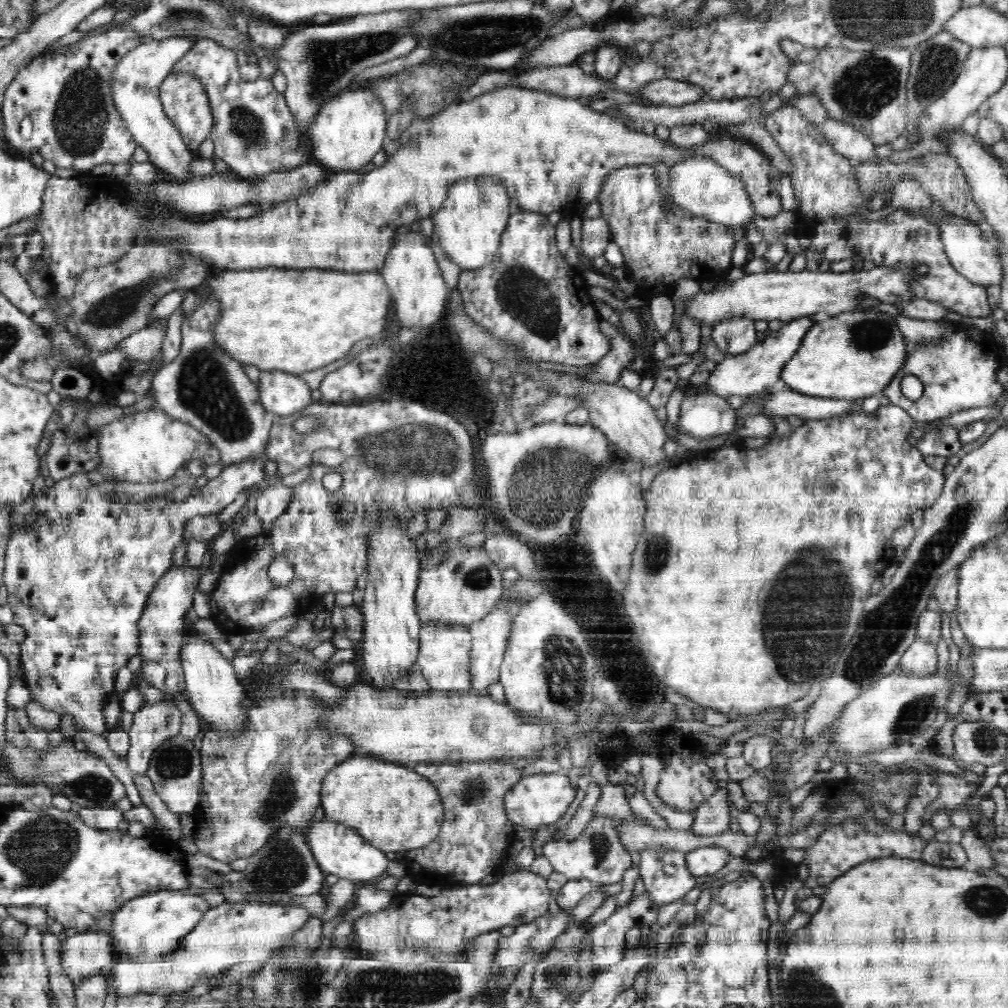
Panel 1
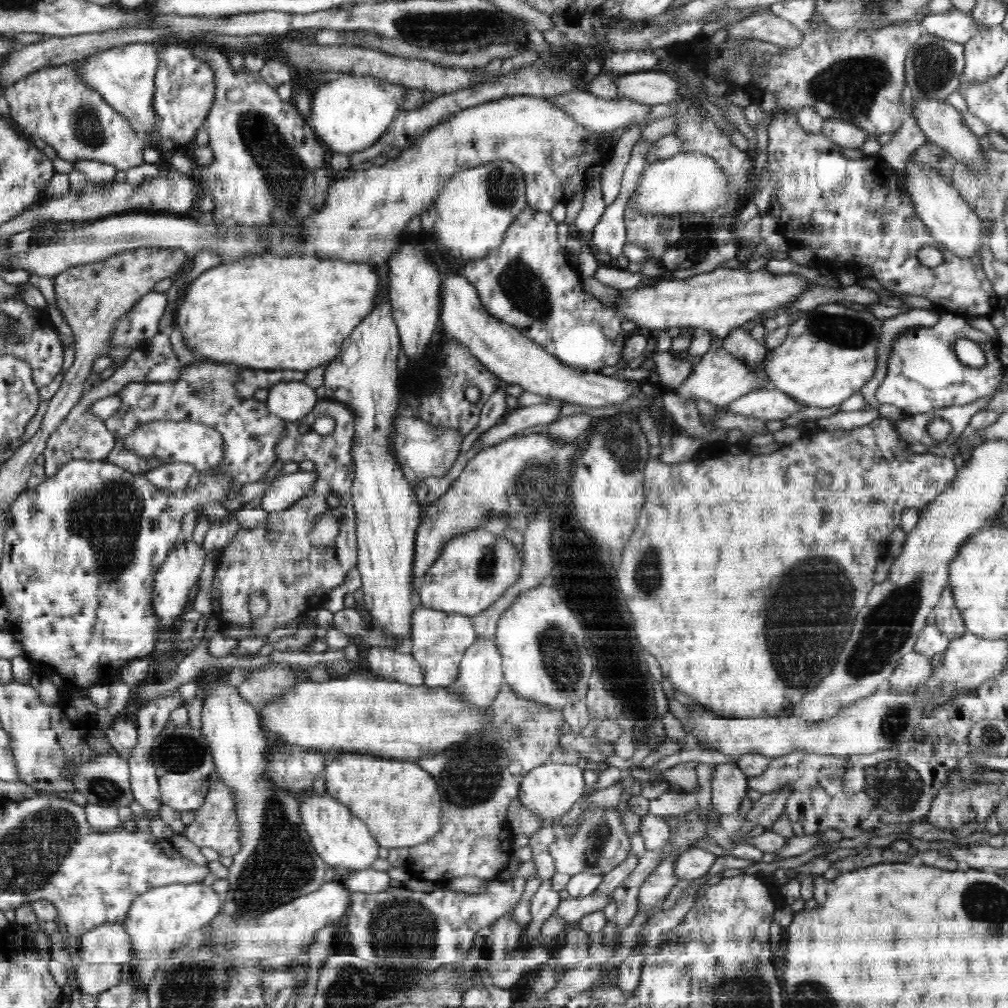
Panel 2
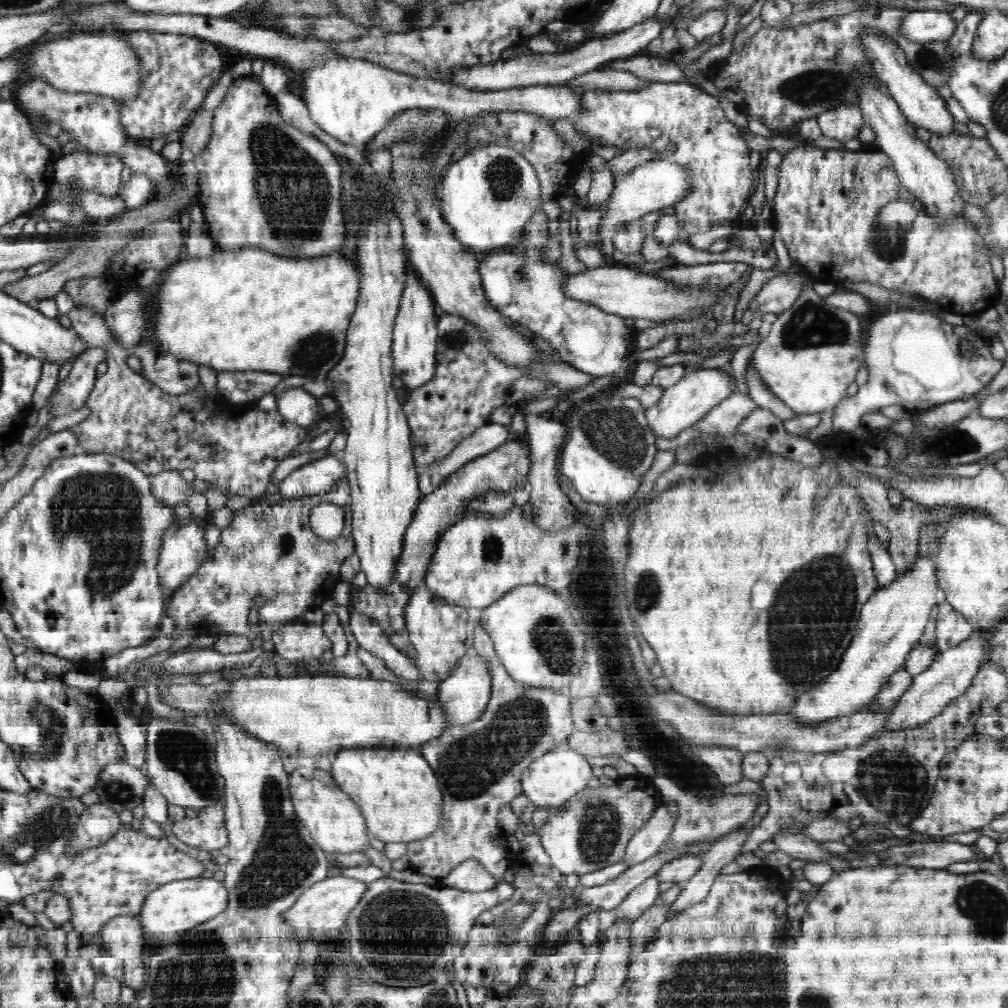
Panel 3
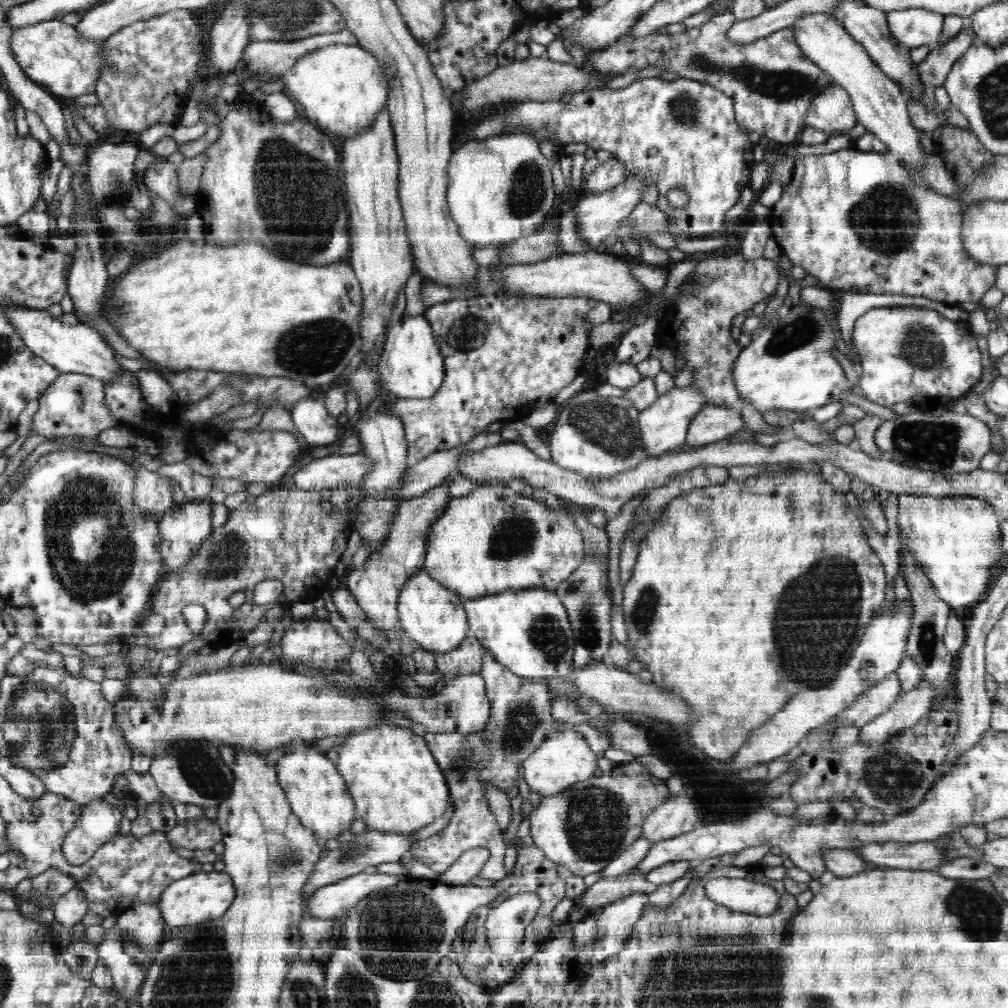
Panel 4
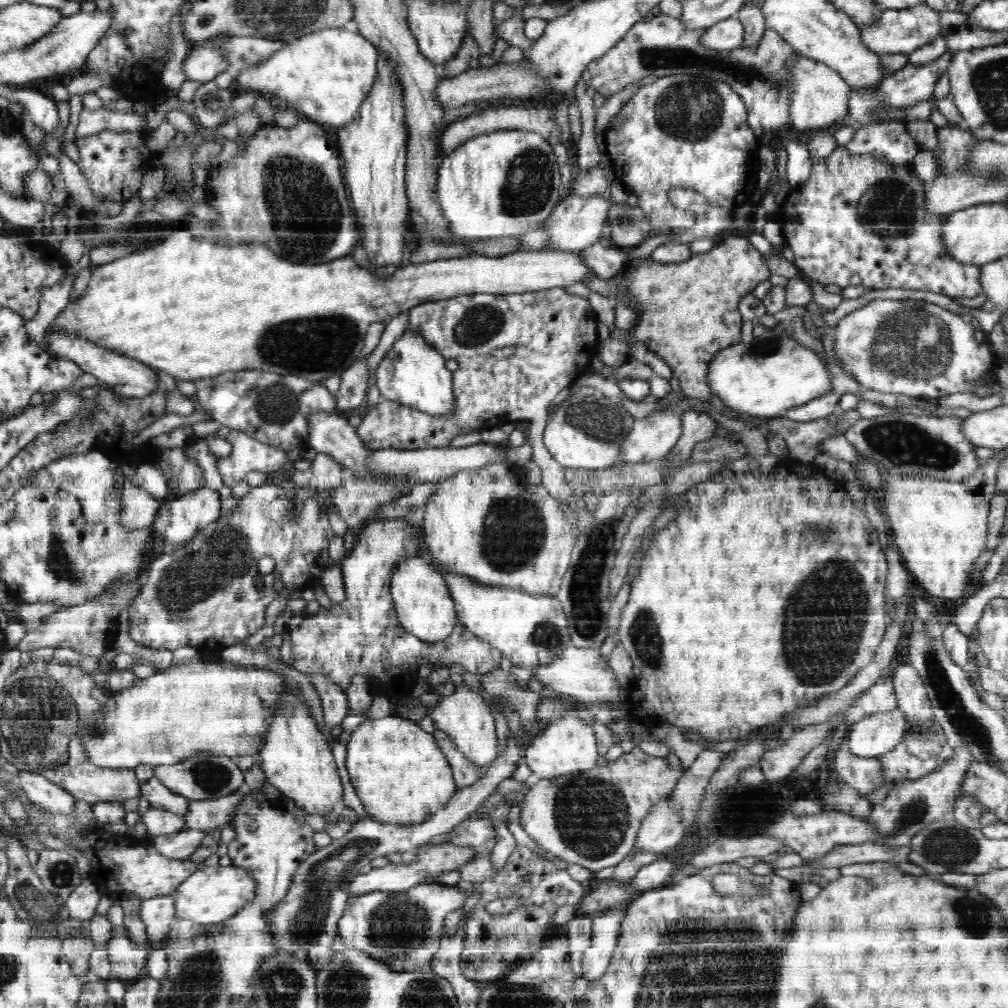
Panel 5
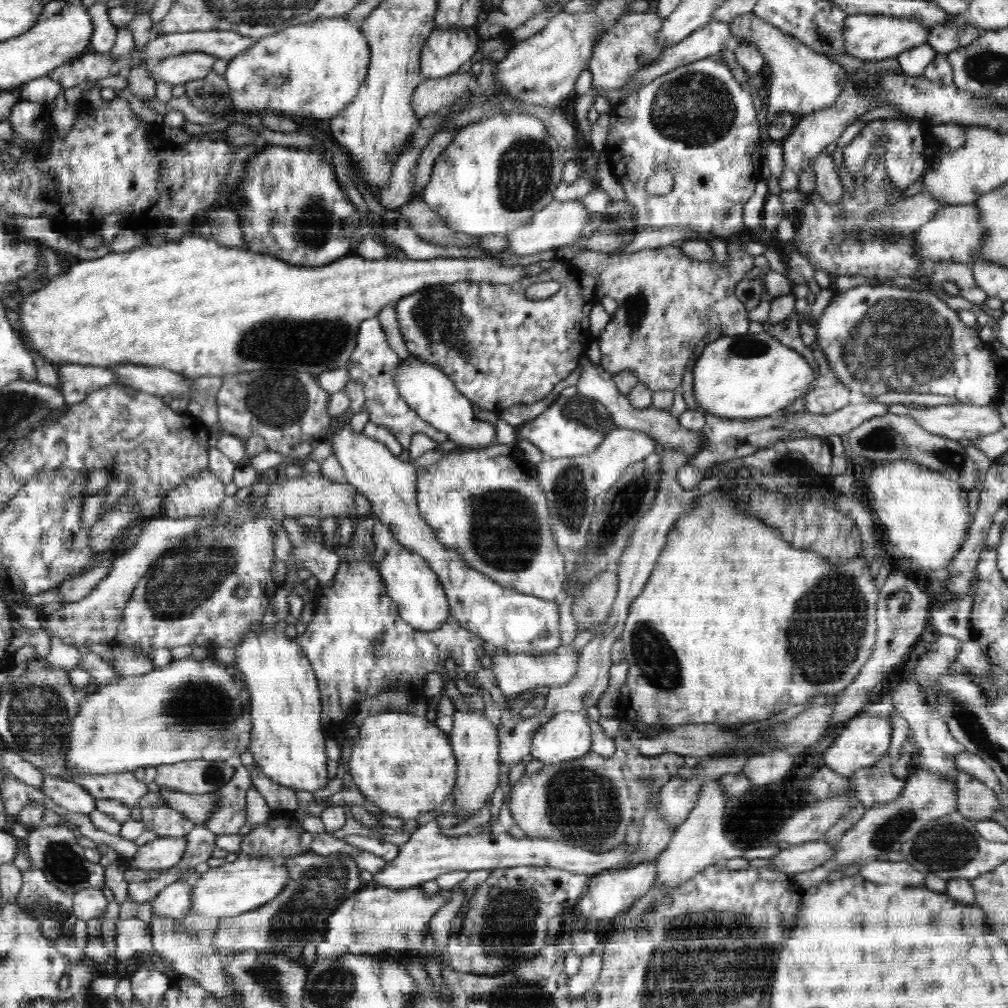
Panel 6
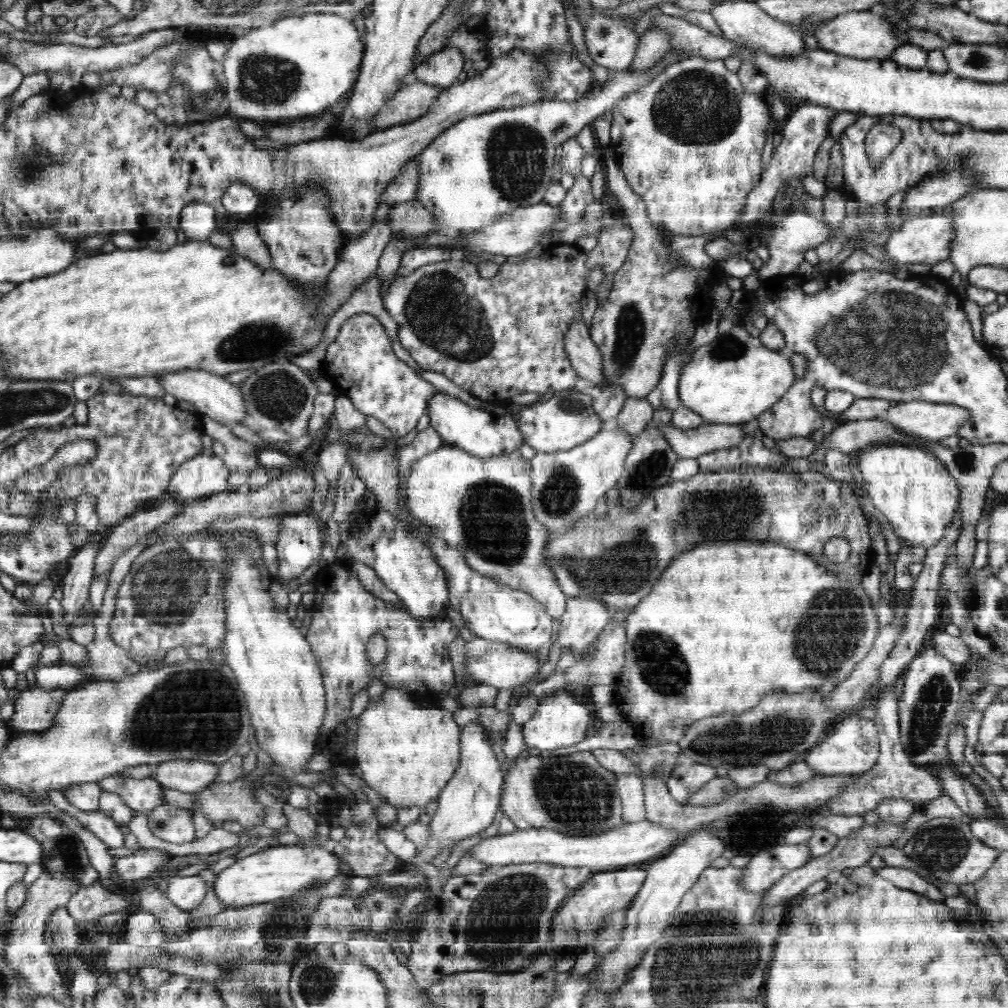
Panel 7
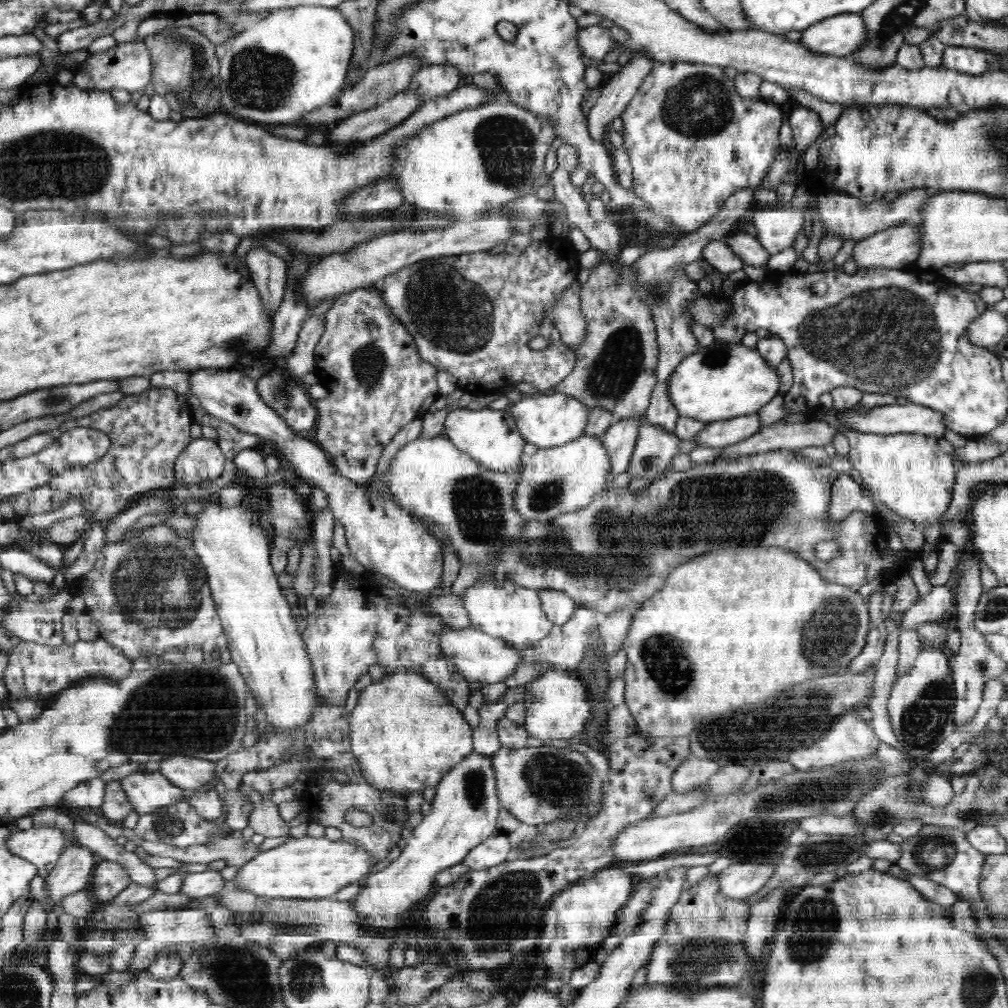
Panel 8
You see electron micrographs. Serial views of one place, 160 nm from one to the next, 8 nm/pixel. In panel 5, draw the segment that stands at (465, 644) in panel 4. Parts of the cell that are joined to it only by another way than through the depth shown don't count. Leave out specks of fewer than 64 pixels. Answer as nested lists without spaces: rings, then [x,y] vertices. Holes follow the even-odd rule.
[[[404,518],[372,519],[356,538],[354,549],[341,562],[342,577],[346,592],[346,600],[340,605],[332,602],[329,609],[320,607],[320,611],[308,619],[304,619],[296,630],[287,630],[279,654],[284,665],[290,666],[307,675],[324,675],[343,692],[347,692],[354,674],[363,674],[369,683],[384,683],[386,676],[414,672],[426,664],[460,664],[465,671],[481,675],[496,670],[503,655],[488,641],[478,638],[472,632],[459,625],[448,638],[440,642],[426,642],[406,633],[397,620],[397,613],[391,596],[391,581],[399,563],[418,557],[414,527]]]

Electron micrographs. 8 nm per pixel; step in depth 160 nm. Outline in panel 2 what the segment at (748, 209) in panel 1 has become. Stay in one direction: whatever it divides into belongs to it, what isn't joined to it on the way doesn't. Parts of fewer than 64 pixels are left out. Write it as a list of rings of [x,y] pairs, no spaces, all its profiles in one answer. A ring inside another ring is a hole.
[[[680,152],[657,163],[646,165],[638,185],[628,202],[633,200],[636,209],[643,214],[668,215],[675,213],[698,213],[706,215],[724,209],[733,196],[728,187],[726,173],[712,157],[696,152]]]

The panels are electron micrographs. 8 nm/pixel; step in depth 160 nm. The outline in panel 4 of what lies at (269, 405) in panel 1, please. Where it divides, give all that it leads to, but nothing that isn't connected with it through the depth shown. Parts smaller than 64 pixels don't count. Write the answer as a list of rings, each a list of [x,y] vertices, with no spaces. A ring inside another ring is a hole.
[[[303,398],[294,404],[290,413],[305,442],[316,447],[329,446],[343,431],[338,417],[326,411],[323,400]]]

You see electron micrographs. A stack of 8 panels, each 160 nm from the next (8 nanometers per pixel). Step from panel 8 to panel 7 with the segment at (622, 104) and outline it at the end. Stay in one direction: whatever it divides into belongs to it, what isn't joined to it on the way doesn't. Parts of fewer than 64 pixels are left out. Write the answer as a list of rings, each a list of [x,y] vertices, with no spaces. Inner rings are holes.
[[[660,27],[647,30],[638,40],[634,62],[626,72],[650,70],[668,51],[670,51],[670,33]]]

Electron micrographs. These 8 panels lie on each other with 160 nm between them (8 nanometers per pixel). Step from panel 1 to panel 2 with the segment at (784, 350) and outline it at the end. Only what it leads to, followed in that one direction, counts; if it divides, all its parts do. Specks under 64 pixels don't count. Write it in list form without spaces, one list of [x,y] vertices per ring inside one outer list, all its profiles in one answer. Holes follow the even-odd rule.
[[[712,337],[713,346],[711,350],[694,365],[692,374],[674,390],[684,400],[706,400],[717,407],[730,404],[732,400],[740,398],[756,388],[769,388],[770,382],[766,375],[765,360],[757,369],[750,369],[746,363],[732,354],[724,351],[723,343],[717,343]]]

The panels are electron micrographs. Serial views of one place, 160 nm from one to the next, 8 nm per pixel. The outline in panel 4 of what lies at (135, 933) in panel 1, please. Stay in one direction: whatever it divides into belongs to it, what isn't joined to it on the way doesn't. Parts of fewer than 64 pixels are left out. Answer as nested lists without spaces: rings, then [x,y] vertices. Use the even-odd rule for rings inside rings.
[[[200,871],[174,881],[166,887],[157,905],[160,907],[162,920],[165,926],[186,926],[186,924],[198,924],[204,920],[212,920],[222,916],[232,904],[236,896],[231,876],[225,871]]]

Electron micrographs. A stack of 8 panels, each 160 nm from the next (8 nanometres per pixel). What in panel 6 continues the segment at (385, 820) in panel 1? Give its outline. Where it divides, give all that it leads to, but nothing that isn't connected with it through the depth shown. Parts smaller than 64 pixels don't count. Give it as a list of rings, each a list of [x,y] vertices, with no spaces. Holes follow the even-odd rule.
[[[389,710],[368,716],[359,728],[356,744],[351,748],[347,774],[358,790],[376,808],[380,808],[392,818],[402,818],[410,822],[422,816],[424,812],[439,809],[455,788],[457,780],[457,760],[451,747],[451,741],[433,722],[422,713],[413,715],[408,712]]]

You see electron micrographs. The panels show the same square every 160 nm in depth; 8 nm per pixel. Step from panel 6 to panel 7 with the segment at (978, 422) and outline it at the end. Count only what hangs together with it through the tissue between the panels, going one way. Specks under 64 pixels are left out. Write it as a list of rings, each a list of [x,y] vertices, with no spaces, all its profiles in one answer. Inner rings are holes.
[[[928,401],[895,402],[882,421],[927,441],[954,436],[970,420],[970,411],[954,404]]]

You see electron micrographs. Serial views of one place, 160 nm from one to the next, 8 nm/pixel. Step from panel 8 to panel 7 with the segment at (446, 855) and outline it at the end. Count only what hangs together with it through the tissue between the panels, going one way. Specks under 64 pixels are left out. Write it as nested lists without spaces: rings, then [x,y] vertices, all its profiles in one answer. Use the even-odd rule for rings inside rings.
[[[480,723],[465,724],[461,727],[459,745],[461,757],[458,768],[436,798],[437,810],[428,825],[431,838],[422,850],[417,850],[415,861],[409,867],[406,865],[405,870],[423,869],[424,864],[431,863],[444,846],[453,844],[454,847],[461,840],[477,836],[493,824],[499,812],[503,772],[488,741],[488,732]]]

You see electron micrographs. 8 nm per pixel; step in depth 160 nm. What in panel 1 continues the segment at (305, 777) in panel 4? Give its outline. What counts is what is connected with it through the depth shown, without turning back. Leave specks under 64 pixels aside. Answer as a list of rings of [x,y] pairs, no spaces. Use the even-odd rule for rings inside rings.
[[[323,816],[319,823],[312,822],[306,836],[313,857],[319,864],[319,868],[326,874],[334,874],[339,879],[345,878],[357,884],[362,884],[387,872],[389,860],[386,853],[372,846],[369,840],[364,840],[362,836],[358,835],[356,829],[332,822]]]

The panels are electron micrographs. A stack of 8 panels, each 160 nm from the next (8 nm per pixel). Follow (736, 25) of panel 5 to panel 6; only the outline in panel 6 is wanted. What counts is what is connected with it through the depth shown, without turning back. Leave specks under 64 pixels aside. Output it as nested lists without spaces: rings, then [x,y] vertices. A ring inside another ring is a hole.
[[[710,21],[706,26],[695,30],[688,38],[666,47],[660,59],[650,66],[641,69],[636,77],[621,90],[630,89],[632,92],[642,90],[644,86],[670,70],[676,70],[682,65],[719,55],[724,44],[732,42],[730,23]]]

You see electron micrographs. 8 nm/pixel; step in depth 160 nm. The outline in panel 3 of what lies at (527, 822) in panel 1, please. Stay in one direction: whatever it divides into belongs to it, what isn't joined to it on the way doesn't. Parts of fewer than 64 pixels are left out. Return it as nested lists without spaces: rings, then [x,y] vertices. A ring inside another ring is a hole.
[[[565,743],[558,746],[558,748],[554,748],[554,750],[550,750],[550,752],[546,752],[544,756],[538,756],[523,772],[521,787],[523,794],[537,808],[550,806],[561,808],[566,800],[587,788],[587,782],[592,777],[592,766],[588,761],[588,757],[578,754]]]

